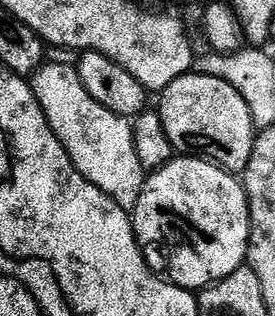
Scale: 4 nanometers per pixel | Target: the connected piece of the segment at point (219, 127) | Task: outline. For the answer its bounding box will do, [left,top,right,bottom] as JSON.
[159,72,255,164]

